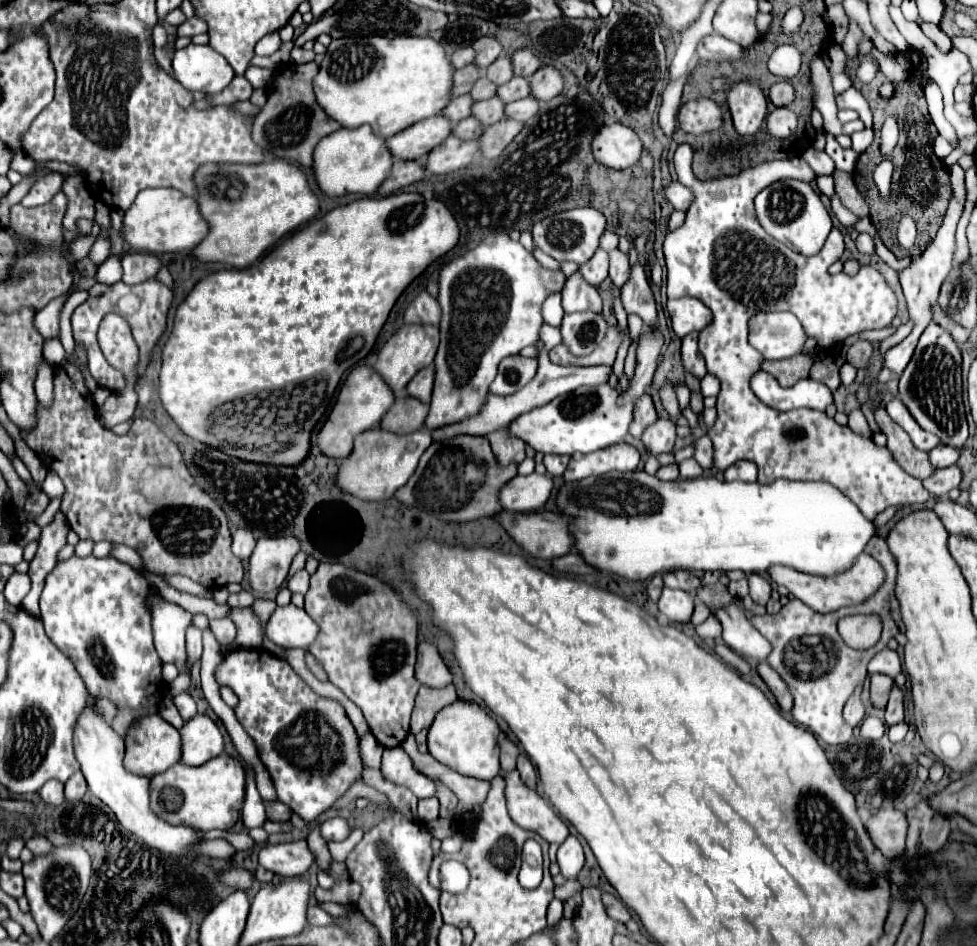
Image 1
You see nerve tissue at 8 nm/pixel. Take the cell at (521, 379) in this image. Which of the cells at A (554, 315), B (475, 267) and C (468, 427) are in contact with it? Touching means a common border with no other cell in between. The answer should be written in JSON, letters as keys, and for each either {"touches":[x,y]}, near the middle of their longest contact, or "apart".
{"A":"apart","B":{"touches":[498,366]},"C":{"touches":[520,388]}}

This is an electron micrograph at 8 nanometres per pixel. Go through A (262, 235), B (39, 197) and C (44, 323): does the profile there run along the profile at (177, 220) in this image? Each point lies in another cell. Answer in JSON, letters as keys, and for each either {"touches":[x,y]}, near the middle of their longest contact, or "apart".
{"A":{"touches":[203,220]},"B":"apart","C":"apart"}

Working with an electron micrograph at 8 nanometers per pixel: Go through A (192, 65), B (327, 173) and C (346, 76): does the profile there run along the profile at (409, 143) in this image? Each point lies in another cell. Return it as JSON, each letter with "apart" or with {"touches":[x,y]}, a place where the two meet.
{"A":"apart","B":{"touches":[388,150]},"C":{"touches":[413,124]}}

